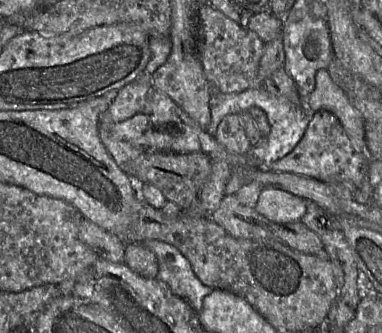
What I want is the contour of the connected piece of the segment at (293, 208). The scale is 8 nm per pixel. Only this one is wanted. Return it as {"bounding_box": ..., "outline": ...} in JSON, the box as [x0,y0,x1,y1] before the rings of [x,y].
{"bounding_box":[255,187,307,224],"outline":[[[265,187],[257,200],[255,210],[269,224],[300,222],[307,210],[307,201],[289,192]]]}

